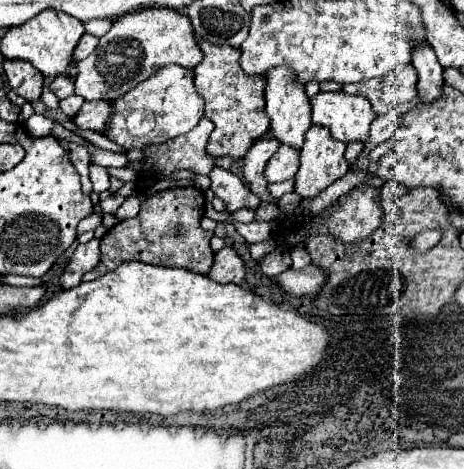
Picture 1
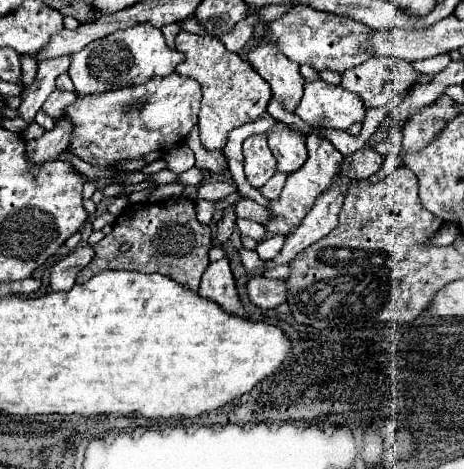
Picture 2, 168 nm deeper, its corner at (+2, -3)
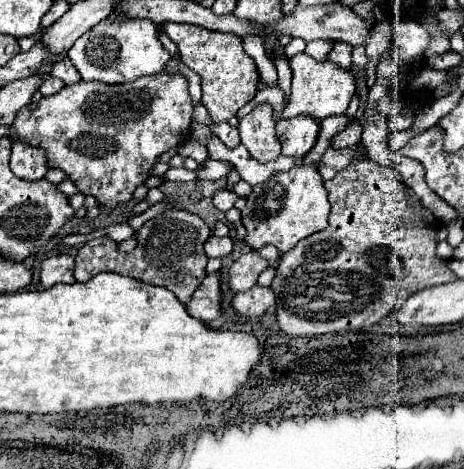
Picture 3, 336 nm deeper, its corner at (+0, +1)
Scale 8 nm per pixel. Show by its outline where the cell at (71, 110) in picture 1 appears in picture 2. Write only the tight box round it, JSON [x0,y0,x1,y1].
[43,91,77,121]

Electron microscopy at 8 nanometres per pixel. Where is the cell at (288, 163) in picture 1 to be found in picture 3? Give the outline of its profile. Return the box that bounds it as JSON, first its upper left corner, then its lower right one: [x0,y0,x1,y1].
[277,115,319,157]

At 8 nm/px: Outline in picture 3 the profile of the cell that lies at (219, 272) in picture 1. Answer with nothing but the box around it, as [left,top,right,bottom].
[185,273,221,321]

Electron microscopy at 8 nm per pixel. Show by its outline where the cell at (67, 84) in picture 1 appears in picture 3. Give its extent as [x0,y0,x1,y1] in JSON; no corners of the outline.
[51,57,81,85]

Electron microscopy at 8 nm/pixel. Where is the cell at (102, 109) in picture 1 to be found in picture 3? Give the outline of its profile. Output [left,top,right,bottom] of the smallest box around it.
[9,141,47,181]

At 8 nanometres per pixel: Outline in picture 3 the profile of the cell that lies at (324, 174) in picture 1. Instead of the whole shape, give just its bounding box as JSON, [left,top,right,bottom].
[241,115,351,253]

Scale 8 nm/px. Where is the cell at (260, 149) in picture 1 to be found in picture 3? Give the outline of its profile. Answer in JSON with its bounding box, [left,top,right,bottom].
[239,103,281,161]

